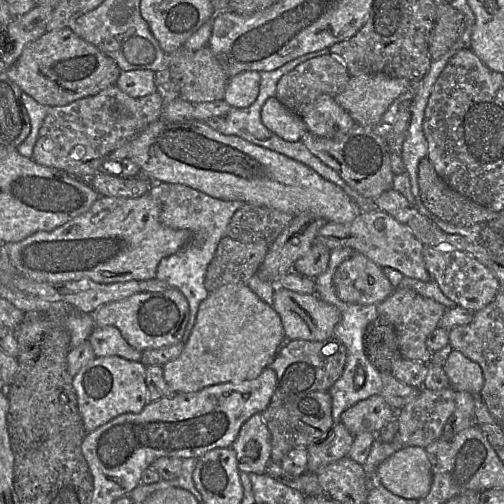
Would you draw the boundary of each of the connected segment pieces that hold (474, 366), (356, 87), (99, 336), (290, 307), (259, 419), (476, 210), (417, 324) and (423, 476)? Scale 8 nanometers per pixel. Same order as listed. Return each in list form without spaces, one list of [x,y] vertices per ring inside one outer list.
[[[453,350],[444,365],[444,371],[450,381],[450,387],[454,390],[465,391],[474,396],[480,395],[484,374],[478,363]]]
[[[370,73],[351,76],[344,90],[334,99],[357,123],[386,138],[391,126],[382,122],[382,117],[392,102],[409,88],[405,78],[396,78],[384,73]]]
[[[96,326],[88,338],[96,357],[119,356],[140,361],[142,352],[130,346],[115,326]]]
[[[275,286],[273,308],[279,314],[286,340],[323,341],[333,337],[340,311],[316,294],[300,294]]]
[[[262,413],[252,415],[242,425],[231,447],[241,472],[266,473],[271,461],[271,434]]]
[[[428,157],[419,162],[418,185],[424,206],[452,225],[469,227],[488,223],[499,215],[449,187],[437,174]]]
[[[401,287],[395,288],[387,299],[377,304],[378,318],[382,318],[395,329],[402,357],[426,364],[431,362],[433,355],[426,345],[427,337],[438,327],[446,309],[444,305],[433,299]]]
[[[403,447],[377,467],[376,478],[391,493],[418,500],[431,489],[431,463],[424,448]]]

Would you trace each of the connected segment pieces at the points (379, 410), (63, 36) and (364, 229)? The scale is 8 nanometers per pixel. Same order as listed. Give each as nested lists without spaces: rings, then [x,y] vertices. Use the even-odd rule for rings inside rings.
[[[373,395],[345,410],[341,422],[355,436],[364,432],[377,434],[394,418],[397,418],[397,411],[386,403],[382,395]]]
[[[71,29],[46,32],[29,43],[16,62],[7,68],[8,78],[36,102],[50,107],[64,106],[94,96],[116,84],[121,71],[116,62]]]
[[[379,209],[361,213],[350,223],[326,222],[319,230],[315,243],[321,243],[331,251],[339,247],[350,247],[382,268],[393,268],[404,276],[420,281],[431,279],[423,258],[425,246],[406,225]]]

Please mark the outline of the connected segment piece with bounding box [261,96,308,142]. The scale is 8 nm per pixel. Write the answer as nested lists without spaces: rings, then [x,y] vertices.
[[[275,96],[261,108],[261,121],[273,133],[286,141],[301,141],[308,131],[303,119],[287,109]]]

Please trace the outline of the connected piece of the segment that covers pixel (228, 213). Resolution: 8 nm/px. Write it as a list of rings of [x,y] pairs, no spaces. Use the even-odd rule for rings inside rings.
[[[154,183],[149,193],[161,203],[162,224],[191,232],[191,239],[182,249],[160,261],[155,276],[156,279],[167,282],[170,287],[178,289],[188,301],[190,317],[182,339],[186,344],[196,323],[199,306],[209,295],[205,288],[207,268],[220,241],[227,236],[232,216],[246,203],[217,199],[183,184]]]

